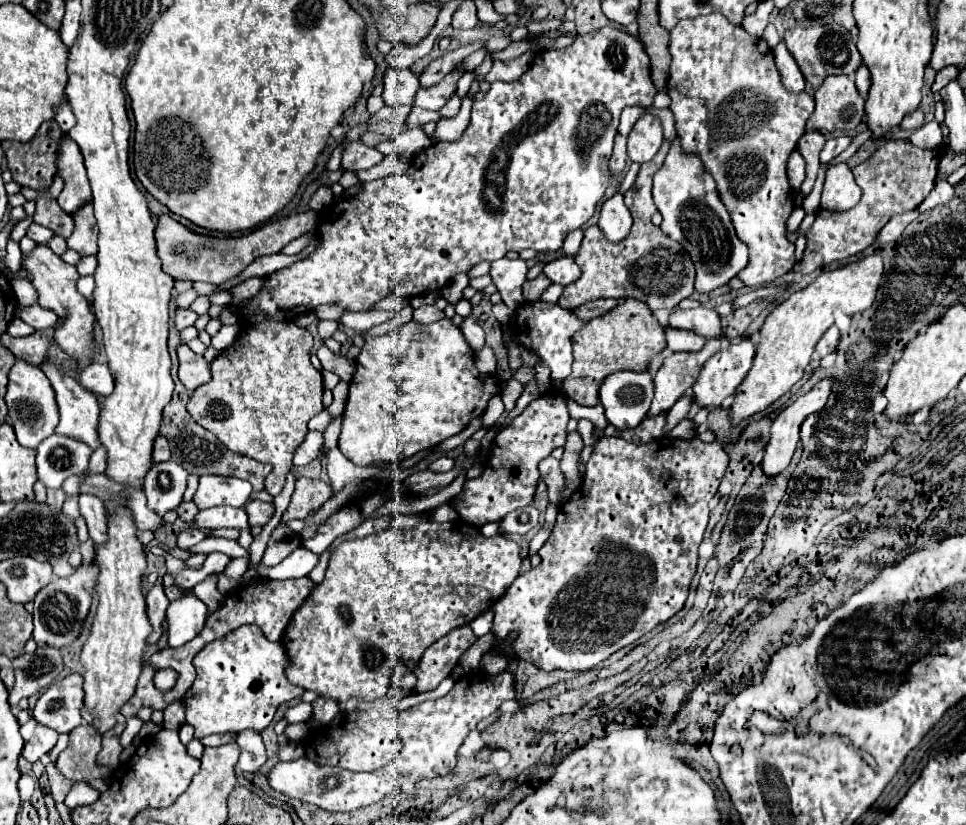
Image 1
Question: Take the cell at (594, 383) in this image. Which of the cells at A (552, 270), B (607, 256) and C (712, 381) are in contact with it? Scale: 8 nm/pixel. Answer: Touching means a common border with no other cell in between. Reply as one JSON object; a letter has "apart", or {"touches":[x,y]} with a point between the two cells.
{"A":"apart","B":{"touches":[639,300]},"C":"apart"}

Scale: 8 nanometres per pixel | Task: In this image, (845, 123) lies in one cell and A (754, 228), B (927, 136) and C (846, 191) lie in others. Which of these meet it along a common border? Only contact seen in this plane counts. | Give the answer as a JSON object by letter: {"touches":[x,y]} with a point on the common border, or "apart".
{"A":{"touches":[811,115]},"B":"apart","C":"apart"}

